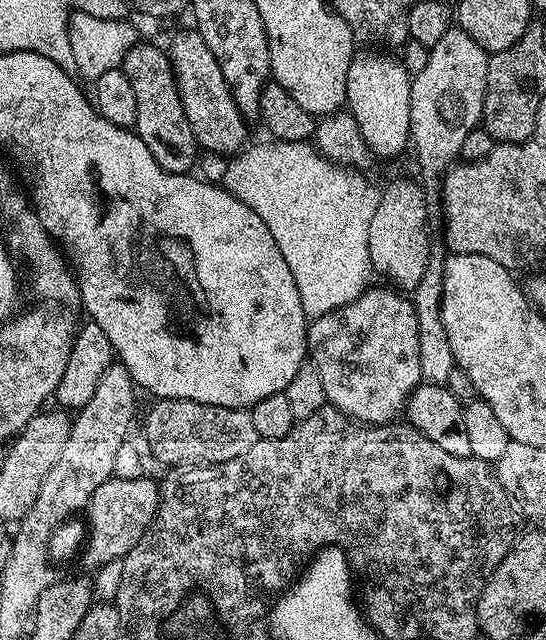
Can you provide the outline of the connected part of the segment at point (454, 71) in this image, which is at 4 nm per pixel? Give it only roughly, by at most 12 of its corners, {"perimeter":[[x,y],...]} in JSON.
{"perimeter":[[454,26],[412,77],[425,195],[482,123],[490,53]]}

